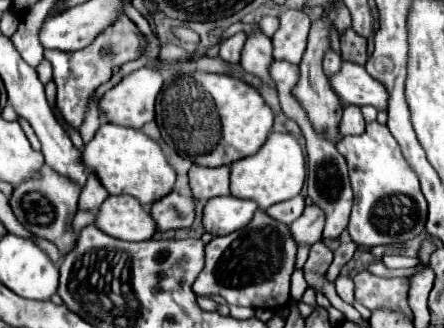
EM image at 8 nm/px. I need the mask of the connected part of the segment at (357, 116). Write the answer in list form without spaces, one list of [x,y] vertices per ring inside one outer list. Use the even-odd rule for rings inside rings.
[[[347,105],[343,111],[343,119],[339,121],[339,135],[347,137],[347,135],[361,135],[365,131],[365,121],[363,115],[359,111],[359,107]]]

